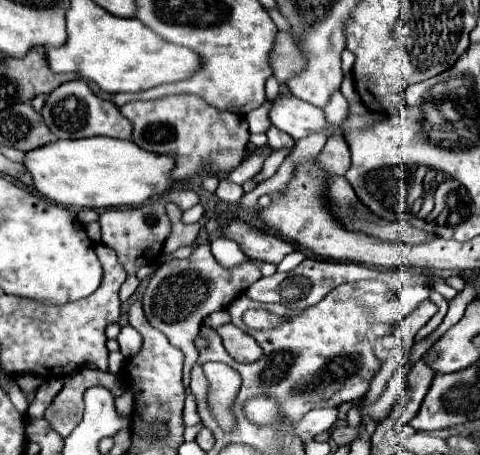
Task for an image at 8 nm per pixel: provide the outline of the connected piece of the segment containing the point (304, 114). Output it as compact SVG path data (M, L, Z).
M279 93L269 103L271 103L271 109L269 109L271 123L277 129L289 133L295 141L327 127L327 121L321 109L313 107L311 103L303 103L291 93Z

